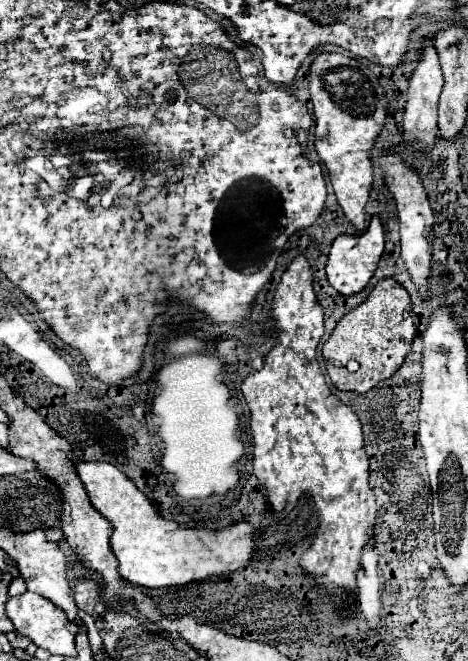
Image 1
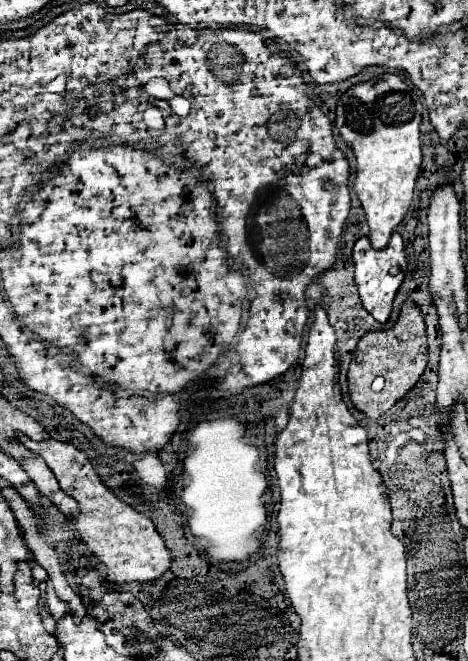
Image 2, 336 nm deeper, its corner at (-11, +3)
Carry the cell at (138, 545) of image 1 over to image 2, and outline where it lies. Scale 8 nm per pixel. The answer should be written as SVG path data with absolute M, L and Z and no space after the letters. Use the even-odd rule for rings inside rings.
M18 435L18 439L26 449L34 451L46 461L46 465L56 475L62 491L80 503L80 513L70 519L70 531L80 541L84 541L88 549L106 565L106 579L110 583L122 585L132 581L156 581L170 569L172 555L164 539L156 531L152 519L118 499L118 495L102 483L90 459L80 449L56 439L46 439L38 443L28 439L26 435Z

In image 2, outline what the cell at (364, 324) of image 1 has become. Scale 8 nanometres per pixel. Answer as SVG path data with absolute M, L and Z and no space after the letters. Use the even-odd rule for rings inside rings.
M408 301L404 303L398 321L392 329L386 331L368 331L360 337L354 357L348 371L348 391L350 401L354 407L362 413L366 413L372 419L378 419L382 413L386 413L398 399L402 399L420 379L428 363L428 345L426 345L426 327L424 317L416 303ZM382 375L386 379L386 385L380 393L374 393L370 389L370 383L374 377Z

